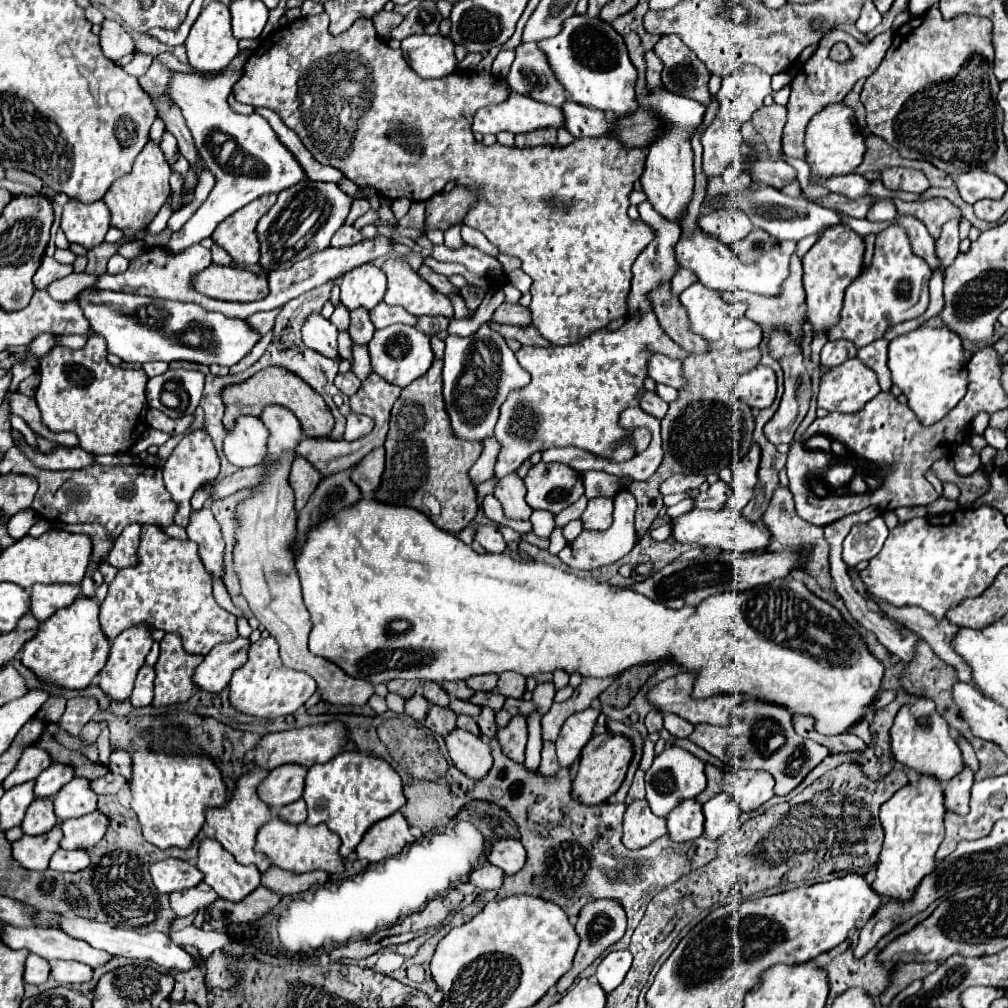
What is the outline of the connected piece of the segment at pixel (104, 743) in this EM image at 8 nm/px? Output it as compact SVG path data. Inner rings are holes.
M108 727L102 729L97 741L96 745L99 750L99 760L102 764L109 767L109 756L111 754L111 745L110 745L110 731Z

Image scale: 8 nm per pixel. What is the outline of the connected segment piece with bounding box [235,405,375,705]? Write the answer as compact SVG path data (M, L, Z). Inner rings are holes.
M269 405L265 407L261 421L265 423L265 427L269 429L269 455L267 461L273 463L273 467L267 473L265 483L257 489L251 491L251 497L245 499L239 509L237 509L237 543L235 543L235 571L241 583L241 591L243 597L247 599L253 615L259 619L259 623L269 631L271 637L277 639L279 645L279 653L283 659L283 665L289 669L297 669L297 671L305 671L309 677L313 677L317 681L317 687L321 691L321 699L325 703L333 703L333 705L365 705L369 701L369 697L375 693L375 687L369 681L363 679L353 679L347 673L343 673L341 667L337 667L335 663L321 659L313 653L309 653L307 649L307 635L311 629L311 617L309 611L303 605L303 597L301 597L301 583L297 577L297 569L295 569L295 561L293 561L293 543L295 543L295 525L297 525L297 513L295 513L295 497L293 497L293 489L287 483L289 477L289 469L291 469L291 461L295 457L293 449L297 447L299 439L301 439L301 425L297 421L297 417L293 417L293 413L289 413L289 409L279 407L279 405Z

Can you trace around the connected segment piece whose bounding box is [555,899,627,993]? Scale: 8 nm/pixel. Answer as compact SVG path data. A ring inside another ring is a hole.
M605 899L605 901L593 901L593 903L585 905L585 909L581 909L579 921L577 921L577 925L575 925L575 931L577 931L581 943L579 943L579 949L577 949L577 953L575 953L575 961L573 961L571 971L567 971L567 973L559 979L559 983L555 985L557 993L565 993L581 971L585 971L609 945L617 943L617 941L625 935L625 925L627 925L627 917L625 917L623 907L621 907L617 901L607 901L607 899Z

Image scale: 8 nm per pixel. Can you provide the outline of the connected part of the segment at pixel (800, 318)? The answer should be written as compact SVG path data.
M793 255L791 261L791 273L787 277L787 281L783 283L783 291L779 297L763 297L763 295L755 295L755 293L747 293L747 291L737 291L737 293L721 293L725 301L743 301L749 305L747 309L747 317L755 323L759 323L763 327L765 333L769 331L785 331L793 343L797 343L801 347L801 351L805 353L805 345L803 345L803 337L805 337L805 293L803 293L803 285L801 285L801 277L803 277L803 267L797 255Z

